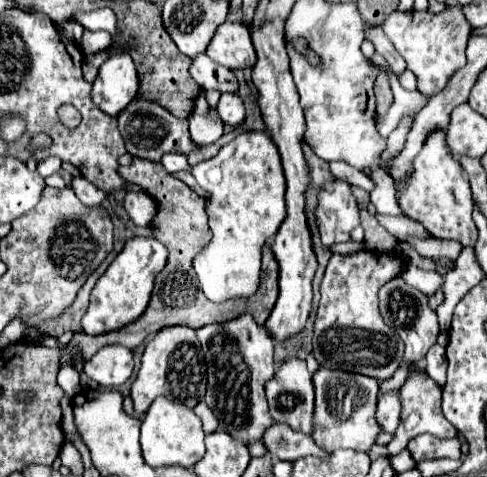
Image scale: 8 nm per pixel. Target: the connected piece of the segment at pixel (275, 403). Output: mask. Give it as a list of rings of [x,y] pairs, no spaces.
[[[289,357],[285,359],[279,369],[275,371],[273,379],[267,381],[265,385],[265,395],[269,403],[269,413],[273,421],[287,423],[297,431],[303,431],[311,435],[311,419],[313,419],[313,383],[311,383],[311,373],[305,367],[305,361],[299,357]]]

